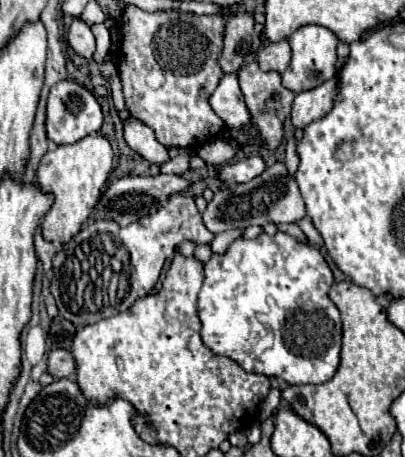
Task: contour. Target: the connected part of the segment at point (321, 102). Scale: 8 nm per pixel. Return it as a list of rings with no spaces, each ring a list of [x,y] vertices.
[[[332,78],[312,90],[296,94],[292,104],[292,124],[296,128],[306,128],[310,122],[328,114],[328,110],[332,110],[334,106],[336,92],[338,92],[338,80]]]

